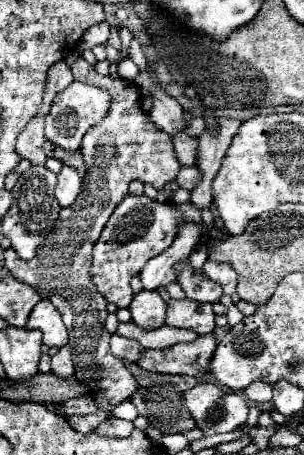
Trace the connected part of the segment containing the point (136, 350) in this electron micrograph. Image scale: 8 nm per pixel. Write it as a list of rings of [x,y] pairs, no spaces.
[[[113,334],[111,336],[111,352],[119,358],[119,360],[125,360],[129,364],[137,364],[139,358],[141,358],[141,352],[145,348],[135,342],[135,340],[129,340],[129,338],[123,338],[119,334]]]

